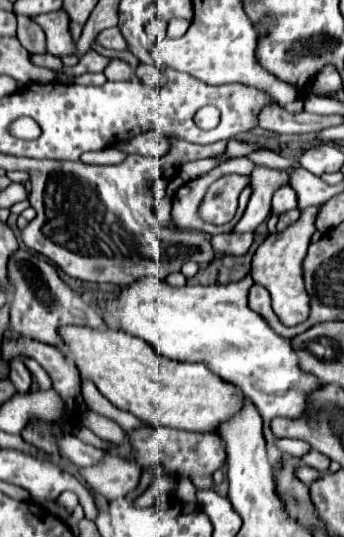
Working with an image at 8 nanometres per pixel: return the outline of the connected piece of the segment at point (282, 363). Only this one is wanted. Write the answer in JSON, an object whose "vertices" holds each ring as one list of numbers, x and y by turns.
{"vertices":[[248,275,238,283,210,287,170,287,158,277,144,277,120,289,122,297,126,297,122,301,122,313,104,313,104,321,112,329,142,337,170,359,186,363,204,361,204,365,210,365,214,373,234,383,256,405,266,427,270,427,274,417,300,419,308,409,308,393,324,383,312,373,302,371,290,341,248,307,250,287,252,281]]}

